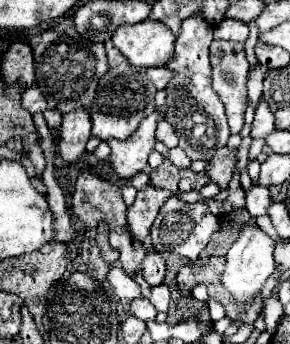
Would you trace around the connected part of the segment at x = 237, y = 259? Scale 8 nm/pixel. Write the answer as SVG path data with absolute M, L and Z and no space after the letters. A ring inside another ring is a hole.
M246 226L240 232L238 240L228 250L228 254L226 254L226 270L222 272L220 282L234 296L234 300L236 300L236 304L240 308L254 304L254 298L260 294L262 286L266 284L266 280L274 272L272 252L274 252L274 240L256 226Z

